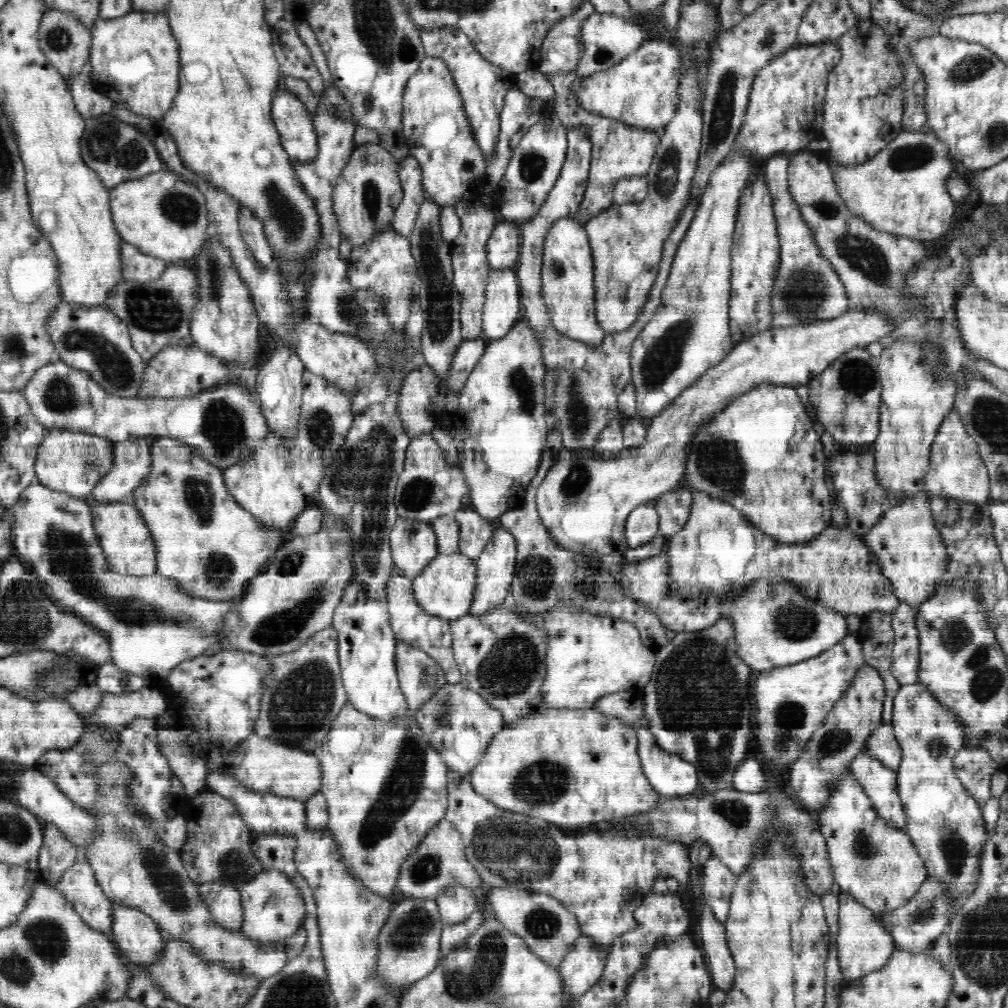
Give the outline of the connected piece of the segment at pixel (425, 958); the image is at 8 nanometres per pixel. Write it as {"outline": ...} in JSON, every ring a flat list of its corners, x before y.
{"outline":[[406,898,396,904,381,928,376,944,376,973,382,985,388,989,406,989,433,972,442,958,439,942,443,926,439,907,434,899]]}

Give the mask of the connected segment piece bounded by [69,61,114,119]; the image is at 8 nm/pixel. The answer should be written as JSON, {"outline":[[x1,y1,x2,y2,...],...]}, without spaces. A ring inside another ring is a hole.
{"outline":[[90,61,81,68,81,71,74,76,74,80,70,82,69,91,74,99,76,111,85,119,93,116,111,112,114,106,112,99,108,99,94,84,92,84,92,67]]}

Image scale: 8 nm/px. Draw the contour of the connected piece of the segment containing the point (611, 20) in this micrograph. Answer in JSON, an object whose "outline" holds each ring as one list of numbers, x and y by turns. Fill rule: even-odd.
{"outline":[[593,13,580,26,580,43,582,58,577,64,577,76,592,76,616,66,622,58,636,52,644,42,644,32,638,23,630,23,614,14]]}

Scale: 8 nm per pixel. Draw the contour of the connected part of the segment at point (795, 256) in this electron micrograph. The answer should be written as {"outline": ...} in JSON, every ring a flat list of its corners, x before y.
{"outline":[[778,154,768,159,764,177,773,200,772,208,780,243,780,264,770,292,770,329,833,319,851,308,839,274,831,267,830,261,822,256,813,232,802,218,798,205,793,201,789,191,788,172,788,155]]}

